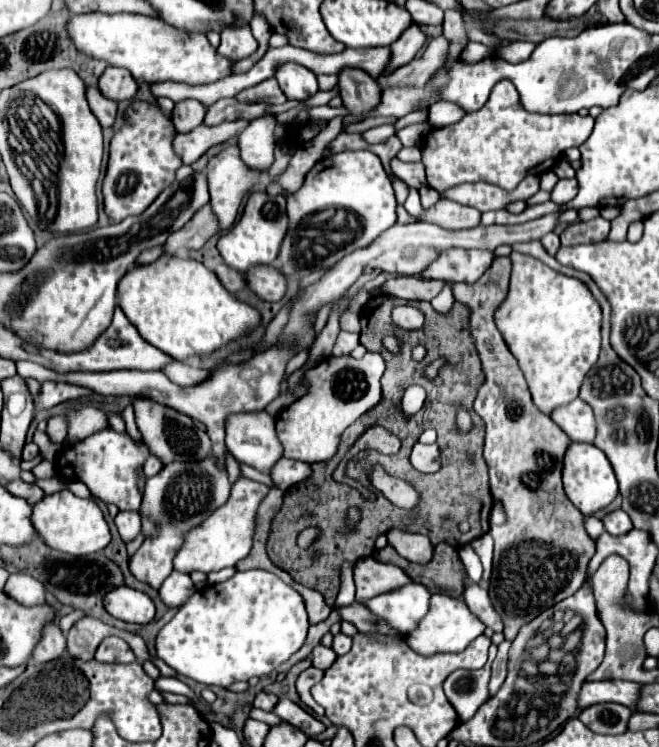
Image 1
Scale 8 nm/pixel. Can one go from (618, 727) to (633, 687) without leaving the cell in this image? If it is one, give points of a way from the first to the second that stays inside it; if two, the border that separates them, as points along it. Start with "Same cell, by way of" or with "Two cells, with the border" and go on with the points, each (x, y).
Two cells, with the border (578, 711), (584, 710), (589, 706), (594, 706), (595, 704), (602, 703), (623, 704), (623, 706), (628, 706), (630, 709), (633, 710)

